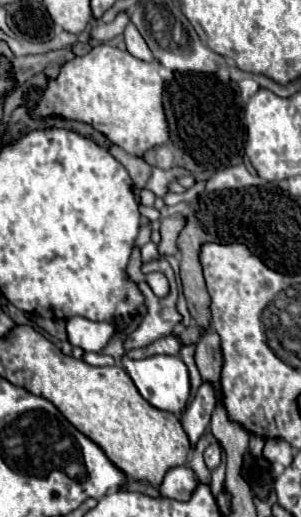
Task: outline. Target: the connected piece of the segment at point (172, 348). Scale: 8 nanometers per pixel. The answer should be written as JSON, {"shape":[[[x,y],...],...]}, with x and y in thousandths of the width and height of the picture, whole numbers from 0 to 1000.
{"shape":[[[581,646],[568,650],[548,650],[548,654],[528,654],[515,658],[508,665],[482,669],[482,673],[455,673],[455,677],[429,677],[422,689],[429,692],[488,692],[488,689],[515,689],[515,685],[568,685],[568,689],[588,689],[595,685],[595,662],[581,654]]]}

